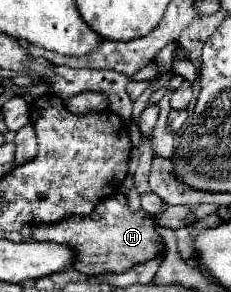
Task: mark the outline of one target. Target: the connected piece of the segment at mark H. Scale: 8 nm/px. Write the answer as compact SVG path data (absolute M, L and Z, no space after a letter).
M115 193L105 201L99 201L97 209L87 217L69 217L53 225L37 225L33 227L31 237L33 241L51 241L71 247L75 251L73 269L83 275L123 273L137 263L153 259L163 247L155 221L145 211L131 211L123 193Z

